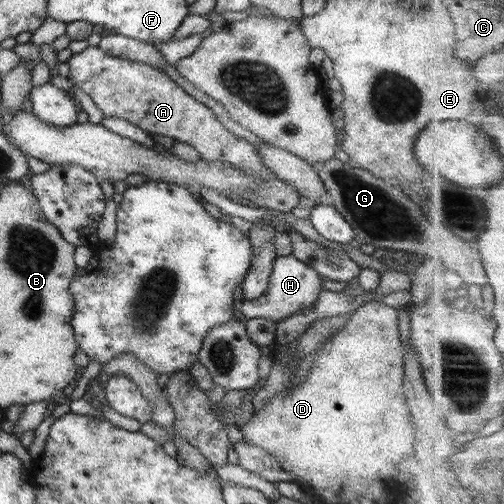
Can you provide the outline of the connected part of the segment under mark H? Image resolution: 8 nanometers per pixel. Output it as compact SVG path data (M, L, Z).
M293 255L276 256L273 261L272 270L269 275L266 291L250 303L243 300L231 302L231 314L235 316L240 312L243 318L265 318L267 320L281 321L295 311L300 311L305 306L311 306L317 300L317 294L323 290L321 279L317 272L299 262Z

